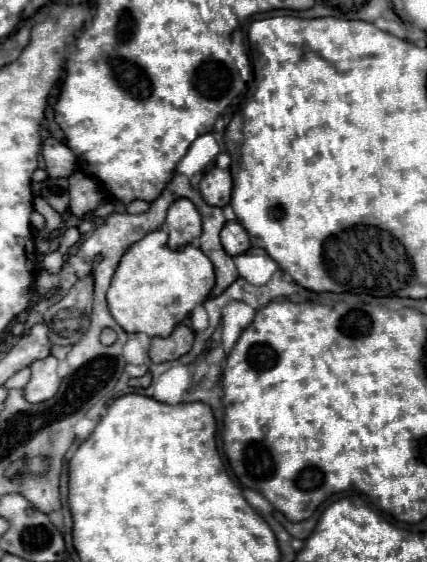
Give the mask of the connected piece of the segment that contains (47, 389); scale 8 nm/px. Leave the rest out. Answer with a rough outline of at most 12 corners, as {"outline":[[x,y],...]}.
{"outline":[[58,359],[34,361],[26,401],[42,403],[58,393]]}

